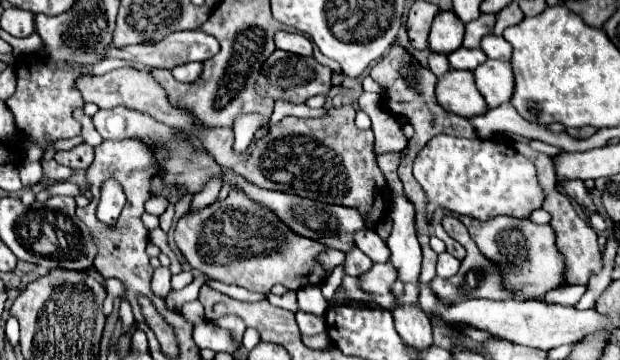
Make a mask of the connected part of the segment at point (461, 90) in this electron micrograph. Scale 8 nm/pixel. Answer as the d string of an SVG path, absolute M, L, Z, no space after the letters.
M450 69L446 75L442 75L436 85L436 99L442 109L464 119L478 117L488 109L484 97L474 85L472 71Z

